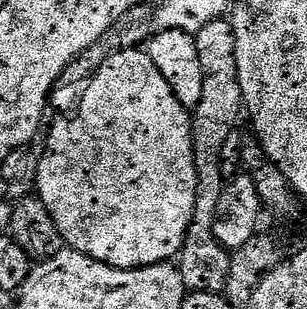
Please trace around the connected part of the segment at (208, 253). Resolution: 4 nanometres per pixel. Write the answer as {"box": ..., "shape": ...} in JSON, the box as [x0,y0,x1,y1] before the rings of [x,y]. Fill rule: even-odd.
{"box":[176,17,244,291],"shape":[[[225,17],[214,18],[204,28],[194,33],[194,43],[200,56],[200,100],[192,108],[190,120],[190,139],[194,153],[194,171],[196,172],[196,192],[194,193],[194,214],[186,229],[187,241],[176,255],[176,265],[182,283],[187,291],[212,290],[225,291],[226,277],[231,251],[219,242],[208,240],[214,229],[214,213],[220,200],[224,185],[222,173],[222,149],[228,134],[238,126],[238,113],[244,110],[240,80],[236,76],[236,36],[234,27]]]}

